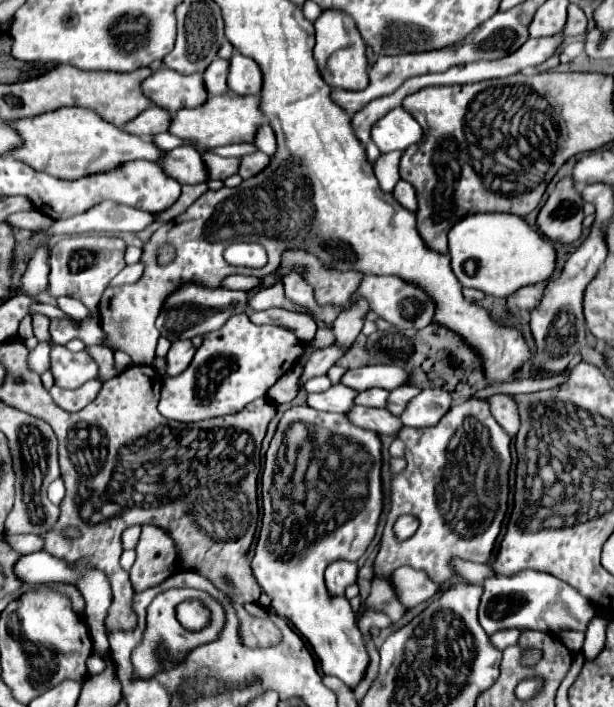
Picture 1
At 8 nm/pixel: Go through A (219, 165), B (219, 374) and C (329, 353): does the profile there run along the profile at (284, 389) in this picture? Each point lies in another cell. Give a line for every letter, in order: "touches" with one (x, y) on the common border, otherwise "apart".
A: apart
B: touches (279, 378)
C: touches (298, 377)

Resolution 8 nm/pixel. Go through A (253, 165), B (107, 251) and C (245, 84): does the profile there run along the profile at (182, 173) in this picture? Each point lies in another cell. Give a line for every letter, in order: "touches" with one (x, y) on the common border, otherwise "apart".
A: apart
B: apart
C: apart

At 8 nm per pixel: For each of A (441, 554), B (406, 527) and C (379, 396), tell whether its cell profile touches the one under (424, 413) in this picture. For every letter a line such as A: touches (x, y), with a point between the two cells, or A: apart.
A: touches (431, 425)
B: apart
C: apart

